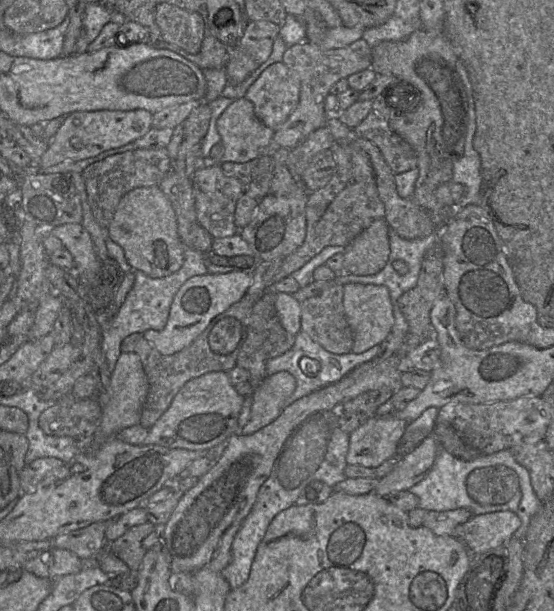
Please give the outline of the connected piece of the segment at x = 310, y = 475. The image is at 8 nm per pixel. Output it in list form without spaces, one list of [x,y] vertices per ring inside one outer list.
[[[339,409],[321,411],[301,423],[286,441],[272,471],[260,487],[255,503],[242,522],[232,543],[232,559],[222,571],[231,590],[242,586],[248,579],[251,567],[266,530],[272,519],[295,504],[302,490],[312,481],[322,481],[333,488],[344,481],[349,434],[338,424]]]

